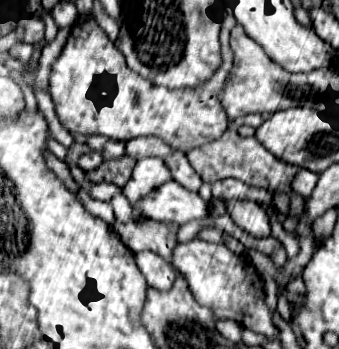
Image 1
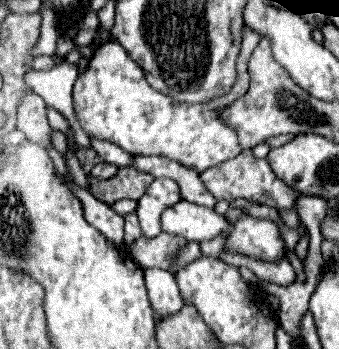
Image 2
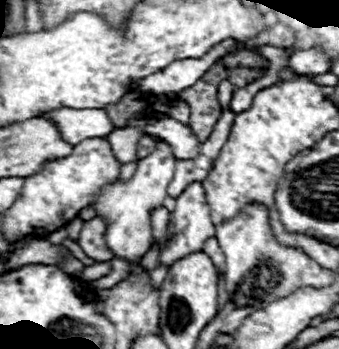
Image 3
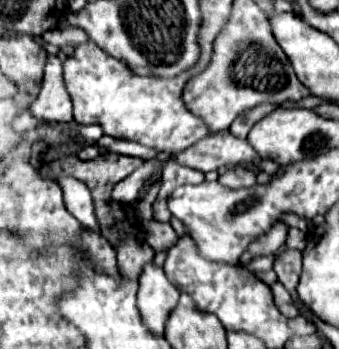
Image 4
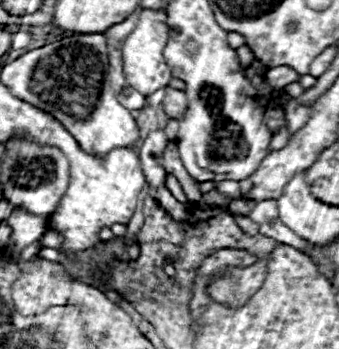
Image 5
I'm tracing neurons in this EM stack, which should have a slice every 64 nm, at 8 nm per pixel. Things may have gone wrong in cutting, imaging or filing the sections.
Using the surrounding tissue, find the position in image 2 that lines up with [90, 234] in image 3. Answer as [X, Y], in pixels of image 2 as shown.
[269, 272]

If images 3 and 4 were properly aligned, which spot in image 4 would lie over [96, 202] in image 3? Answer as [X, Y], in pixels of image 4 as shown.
[227, 250]

